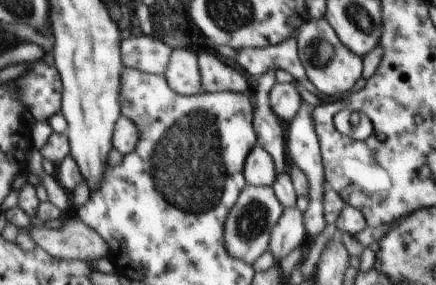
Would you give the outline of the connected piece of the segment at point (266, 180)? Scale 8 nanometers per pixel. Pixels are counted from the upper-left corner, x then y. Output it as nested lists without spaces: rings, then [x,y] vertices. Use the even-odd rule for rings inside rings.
[[[254,145],[244,161],[244,179],[253,186],[272,186],[277,175],[272,156],[262,147]]]

